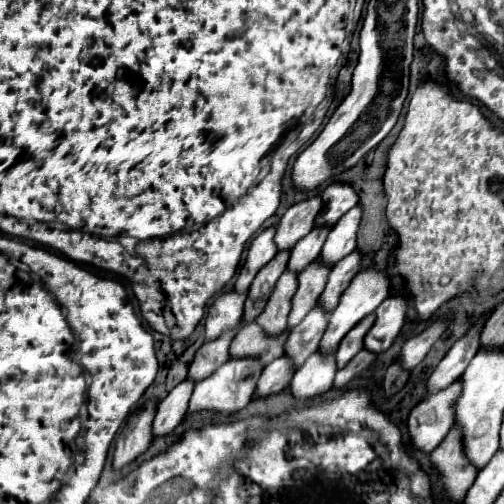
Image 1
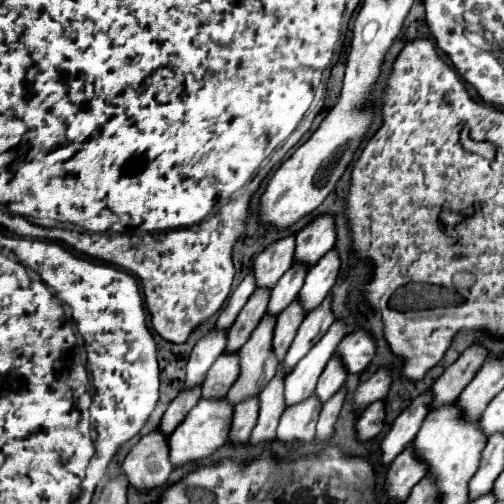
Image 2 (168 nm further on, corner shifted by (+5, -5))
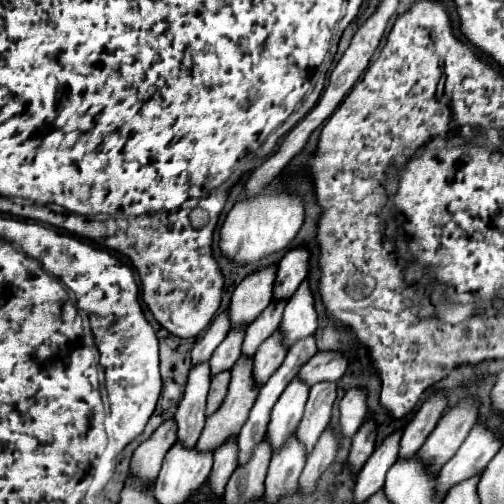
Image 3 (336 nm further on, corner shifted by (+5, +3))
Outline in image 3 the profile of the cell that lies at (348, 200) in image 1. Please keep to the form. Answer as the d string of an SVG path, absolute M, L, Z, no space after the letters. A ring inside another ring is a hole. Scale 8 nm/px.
M297 246L285 252L277 270L277 280L273 290L275 298L291 298L291 294L297 290L297 286L309 272L309 258L311 252L305 246Z

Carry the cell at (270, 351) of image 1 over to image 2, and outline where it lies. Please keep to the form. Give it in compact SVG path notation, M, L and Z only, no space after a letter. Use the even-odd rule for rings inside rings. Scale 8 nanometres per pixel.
M221 354L211 370L207 372L203 384L203 398L223 398L239 374L239 360L237 354Z

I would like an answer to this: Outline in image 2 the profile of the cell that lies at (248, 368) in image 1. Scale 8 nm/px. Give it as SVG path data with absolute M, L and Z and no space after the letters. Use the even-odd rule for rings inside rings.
M201 398L197 406L187 414L187 418L177 426L177 430L169 436L169 460L173 466L187 466L209 458L217 448L227 442L231 428L233 408L227 406L225 398L221 400L205 400Z

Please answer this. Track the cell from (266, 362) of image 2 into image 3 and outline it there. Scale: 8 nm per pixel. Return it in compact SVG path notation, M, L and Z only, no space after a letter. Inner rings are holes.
M241 356L235 362L235 368L231 368L231 382L229 382L229 390L227 390L225 400L221 402L219 410L213 412L211 416L207 416L207 420L205 420L205 428L201 432L197 448L199 450L207 450L207 448L215 450L215 448L219 448L217 444L221 444L223 440L227 440L229 436L237 436L239 428L247 422L249 410L253 408L253 404L257 400L257 394L259 394L259 386L257 386L257 380L253 378L253 358Z

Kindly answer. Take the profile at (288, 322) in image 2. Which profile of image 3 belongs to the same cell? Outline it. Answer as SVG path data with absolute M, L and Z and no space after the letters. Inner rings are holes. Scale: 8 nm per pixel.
M279 330L273 332L267 340L263 340L263 344L257 348L255 354L255 366L253 366L253 376L259 384L265 384L267 378L281 366L287 348L283 346L283 338L279 338Z

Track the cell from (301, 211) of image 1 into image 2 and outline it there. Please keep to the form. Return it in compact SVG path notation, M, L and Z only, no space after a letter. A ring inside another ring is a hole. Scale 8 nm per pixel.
M289 236L289 238L277 240L263 254L259 254L253 262L255 286L271 290L279 282L279 278L291 268L293 252L295 252L295 240L293 236Z

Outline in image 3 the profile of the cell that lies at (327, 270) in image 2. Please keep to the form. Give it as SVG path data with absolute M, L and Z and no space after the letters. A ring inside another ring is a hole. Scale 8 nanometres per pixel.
M303 280L297 292L289 298L285 306L283 322L281 322L281 332L285 334L287 348L295 340L313 334L317 330L315 320L317 320L317 312L313 306L313 290L311 290L309 280Z

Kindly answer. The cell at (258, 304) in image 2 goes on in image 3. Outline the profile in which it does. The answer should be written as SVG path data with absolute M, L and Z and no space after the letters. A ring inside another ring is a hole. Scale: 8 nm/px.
M241 326L239 328L231 328L227 338L217 346L217 350L213 352L213 356L209 360L209 366L211 366L213 374L223 372L223 370L231 370L233 364L239 360L245 330L247 328L241 328Z

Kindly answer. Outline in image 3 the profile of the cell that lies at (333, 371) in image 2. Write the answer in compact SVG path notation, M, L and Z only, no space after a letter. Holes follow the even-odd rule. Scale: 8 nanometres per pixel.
M319 382L313 384L303 420L299 422L297 436L303 438L303 444L311 452L315 440L321 436L325 426L329 424L331 418L331 408L337 398L337 384L335 382Z

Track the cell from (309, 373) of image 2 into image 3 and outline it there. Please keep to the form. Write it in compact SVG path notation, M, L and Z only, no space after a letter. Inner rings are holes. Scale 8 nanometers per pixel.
M295 376L287 384L287 388L279 396L279 400L277 400L277 404L273 406L273 412L271 412L271 422L269 422L269 428L267 428L267 438L271 440L273 450L291 432L295 432L295 428L297 428L297 424L299 424L299 420L303 416L307 398L309 398L307 384L303 380L299 380L299 376Z

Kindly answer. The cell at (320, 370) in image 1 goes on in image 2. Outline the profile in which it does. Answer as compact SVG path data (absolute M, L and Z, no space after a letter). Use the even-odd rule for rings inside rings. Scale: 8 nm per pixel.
M311 396L309 400L287 408L281 416L277 438L283 444L293 444L293 442L301 446L311 444L315 440L315 424L319 412L321 412L321 404L317 396Z

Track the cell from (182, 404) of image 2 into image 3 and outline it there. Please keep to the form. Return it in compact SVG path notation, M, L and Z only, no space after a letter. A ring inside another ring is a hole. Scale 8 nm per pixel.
M169 418L151 434L151 438L139 444L131 460L131 472L143 478L145 484L155 482L163 456L167 454L171 444L175 444L175 440L177 440L177 422L175 418Z

